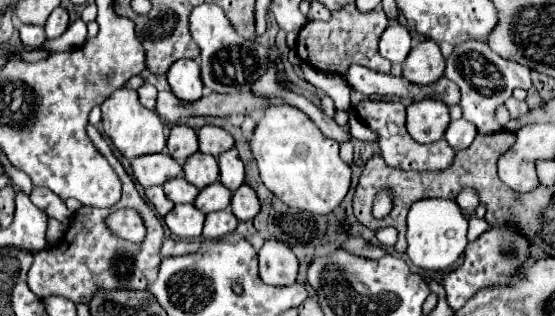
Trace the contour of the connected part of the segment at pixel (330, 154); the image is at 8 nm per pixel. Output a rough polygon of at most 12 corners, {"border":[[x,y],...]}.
{"border":[[270,104],[250,150],[286,206],[332,212],[350,188],[338,142]]}

